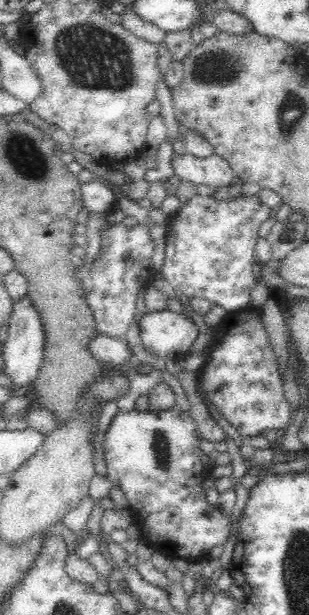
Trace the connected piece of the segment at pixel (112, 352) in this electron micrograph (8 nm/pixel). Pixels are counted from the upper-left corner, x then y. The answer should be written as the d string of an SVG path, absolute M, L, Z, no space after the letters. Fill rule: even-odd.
M102 333L96 334L96 336L90 341L90 352L98 358L100 363L110 364L114 367L128 367L128 364L132 364L134 361L134 353L128 346L126 339L118 339L104 335Z

